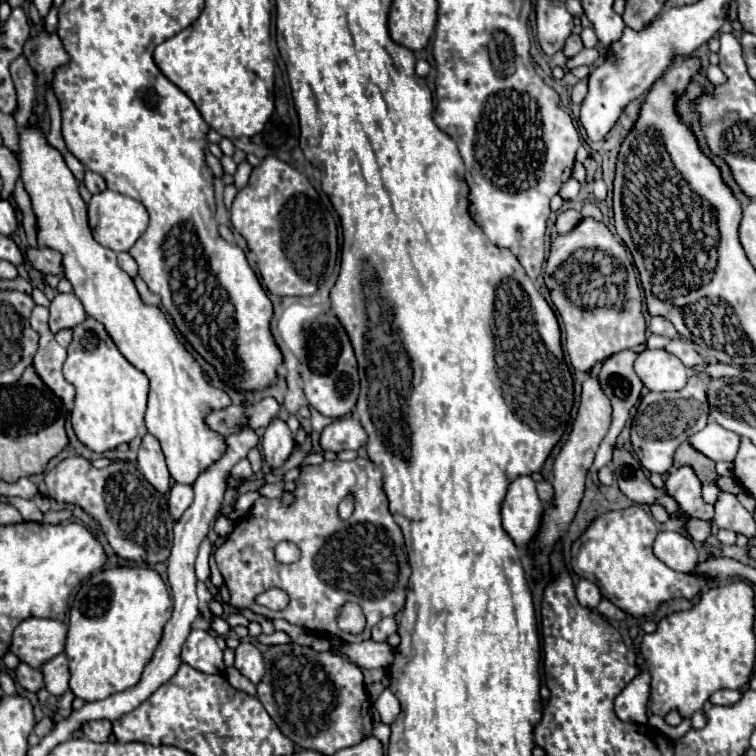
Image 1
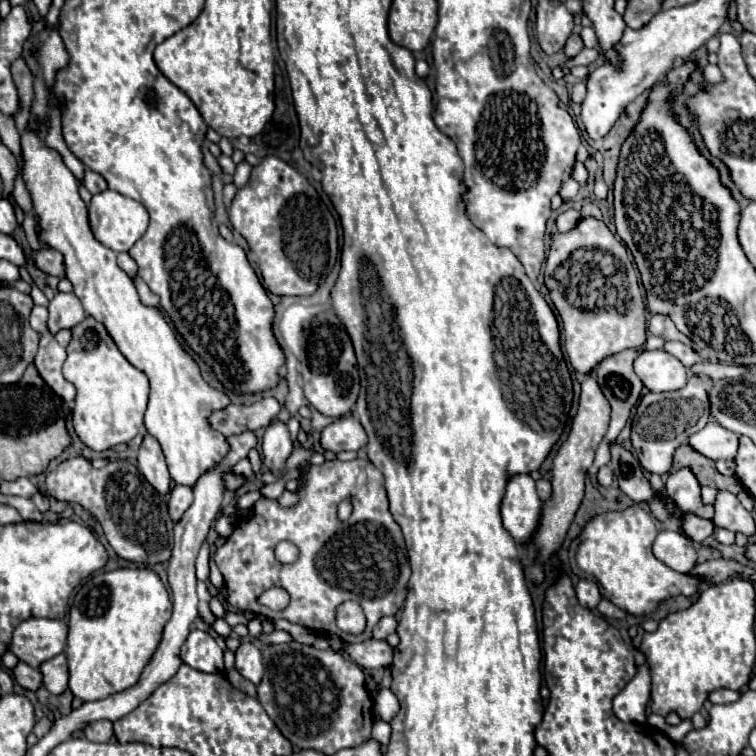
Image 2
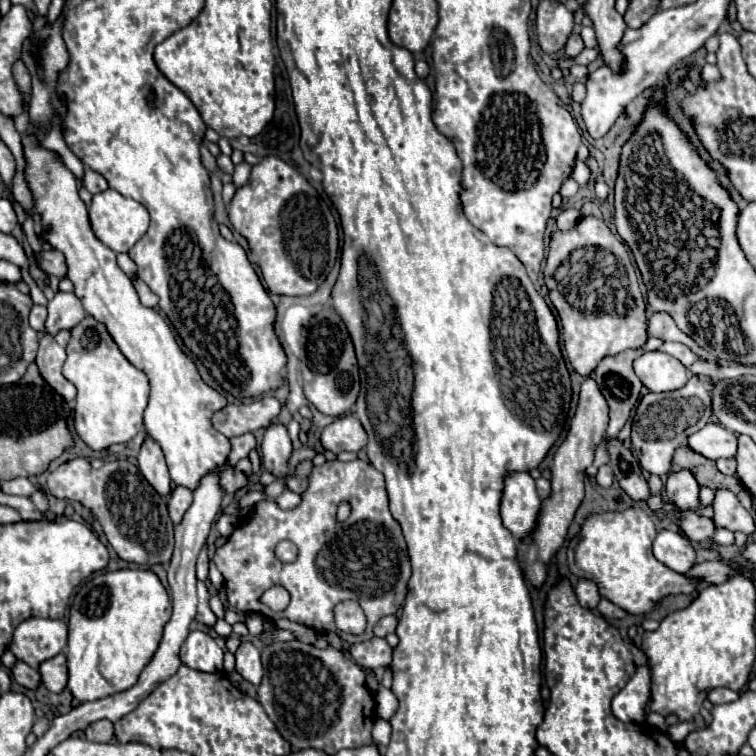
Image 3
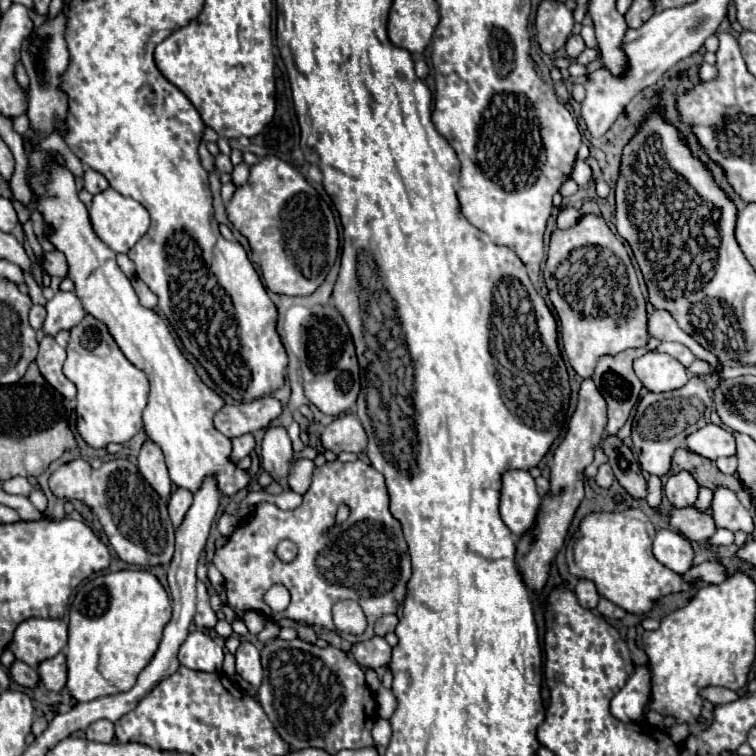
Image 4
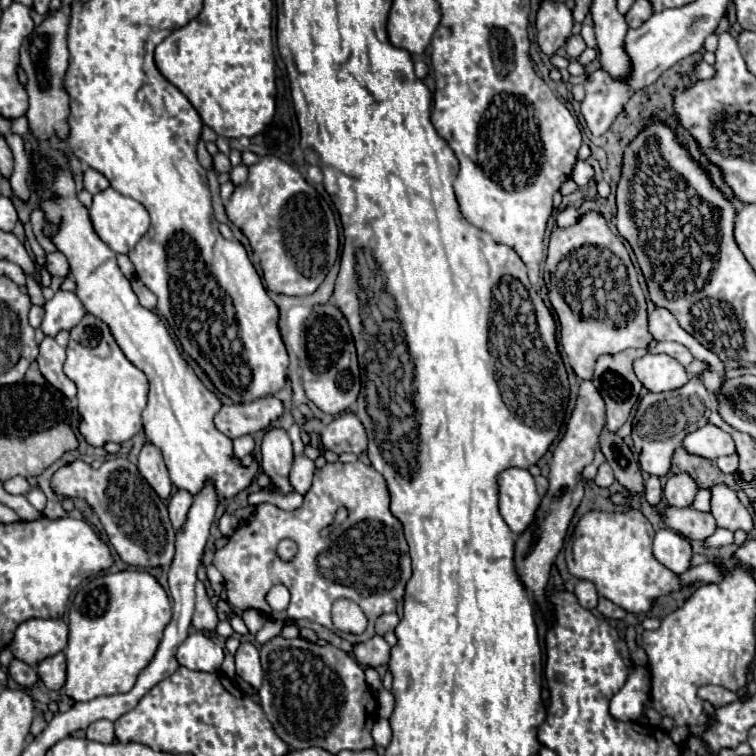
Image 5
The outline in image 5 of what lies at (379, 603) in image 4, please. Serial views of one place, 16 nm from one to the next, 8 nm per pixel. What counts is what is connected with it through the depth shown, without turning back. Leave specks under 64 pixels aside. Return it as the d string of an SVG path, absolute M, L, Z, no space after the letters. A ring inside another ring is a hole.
M334 462L316 470L312 488L304 496L304 504L294 512L284 512L274 504L256 506L254 520L236 528L228 544L216 550L212 564L216 564L224 576L226 594L238 612L252 606L260 608L266 616L282 618L282 612L270 610L266 594L274 584L284 584L292 594L290 604L284 610L284 618L314 620L352 644L374 636L376 618L396 610L412 574L404 526L390 512L390 492L386 480L364 462ZM338 508L346 508L348 518L328 538L322 538L320 530L332 524ZM282 538L292 538L298 544L294 560L286 562L276 556L276 546ZM338 598L350 598L362 608L368 618L364 634L352 636L332 628L330 608Z

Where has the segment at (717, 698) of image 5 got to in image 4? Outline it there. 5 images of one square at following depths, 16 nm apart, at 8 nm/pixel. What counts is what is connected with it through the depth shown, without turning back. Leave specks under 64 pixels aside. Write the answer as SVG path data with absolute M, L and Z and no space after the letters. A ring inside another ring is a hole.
M704 688L704 692L700 692L700 696L708 702L712 702L712 706L730 704L730 702L738 700L738 694L728 690L728 688Z

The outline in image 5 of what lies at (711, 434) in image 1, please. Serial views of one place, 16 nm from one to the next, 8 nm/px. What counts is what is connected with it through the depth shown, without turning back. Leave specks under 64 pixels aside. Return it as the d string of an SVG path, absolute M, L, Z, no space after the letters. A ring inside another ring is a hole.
M706 424L706 426L690 432L684 438L682 446L688 454L702 456L702 458L708 458L712 462L716 462L720 456L732 454L736 450L734 440L726 432L716 428L714 424Z

